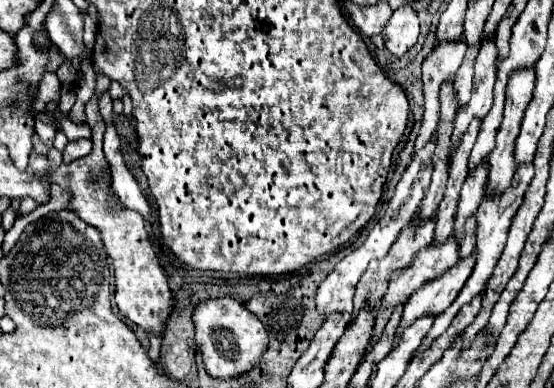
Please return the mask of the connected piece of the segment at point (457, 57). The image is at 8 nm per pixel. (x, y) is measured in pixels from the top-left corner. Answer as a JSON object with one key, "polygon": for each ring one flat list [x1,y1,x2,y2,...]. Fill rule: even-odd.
{"polygon":[[450,39,444,43,438,43,432,53,424,59,422,63,422,81,424,81,424,97,426,97,426,109,424,109,424,119,420,127,420,135,416,139,414,151,424,147,428,139,432,139,438,117,440,117,440,87,446,79,450,79,466,53,466,43,464,39]]}

